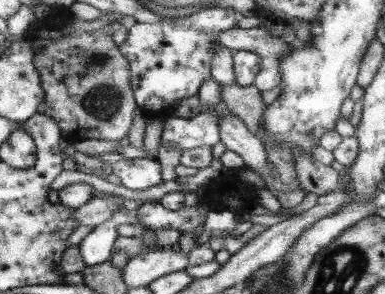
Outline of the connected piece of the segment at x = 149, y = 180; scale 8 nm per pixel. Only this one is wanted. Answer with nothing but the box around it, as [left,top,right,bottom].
[111,159,162,191]

